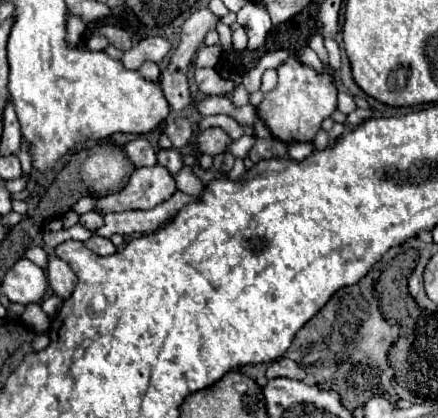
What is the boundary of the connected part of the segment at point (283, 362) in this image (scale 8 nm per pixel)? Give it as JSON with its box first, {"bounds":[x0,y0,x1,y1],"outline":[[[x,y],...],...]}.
{"bounds":[266,359,306,381],"outline":[[[276,359],[272,361],[272,365],[266,371],[268,379],[276,379],[276,377],[288,377],[288,379],[298,379],[304,381],[306,379],[306,371],[294,363],[292,359]]]}

